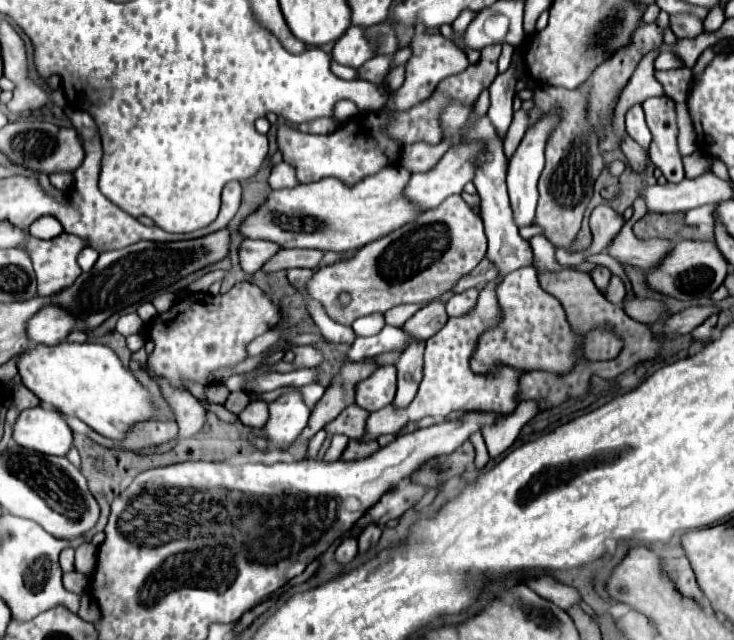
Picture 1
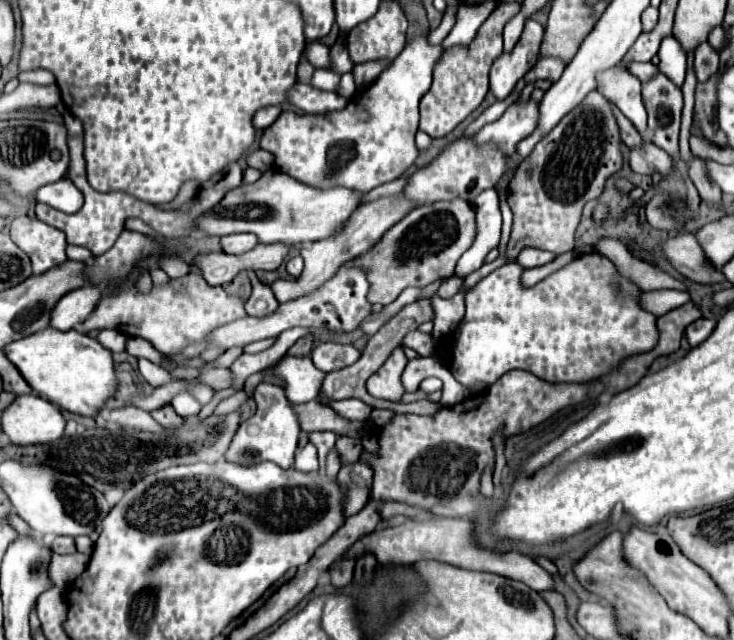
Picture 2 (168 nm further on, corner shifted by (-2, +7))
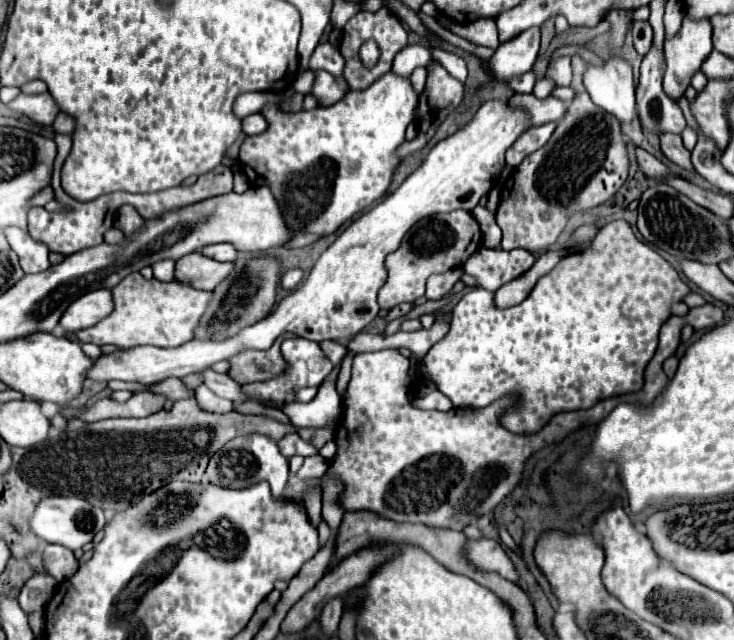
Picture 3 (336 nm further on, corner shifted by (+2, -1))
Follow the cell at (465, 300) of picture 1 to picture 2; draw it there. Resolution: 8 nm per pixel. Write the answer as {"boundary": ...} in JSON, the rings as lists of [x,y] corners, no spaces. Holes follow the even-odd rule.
{"boundary":[[[452,275],[452,277],[448,277],[448,279],[442,281],[442,285],[438,289],[438,295],[444,297],[444,299],[448,299],[448,297],[456,295],[460,291],[460,287],[462,287],[462,279],[456,277],[456,275]]]}

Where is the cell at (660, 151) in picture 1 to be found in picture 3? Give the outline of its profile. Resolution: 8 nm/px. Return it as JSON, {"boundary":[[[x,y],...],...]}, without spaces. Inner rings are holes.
{"boundary":[[[654,47],[644,57],[640,67],[640,81],[636,89],[636,107],[640,123],[648,133],[682,133],[686,119],[674,99],[670,99],[662,87],[662,53]]]}

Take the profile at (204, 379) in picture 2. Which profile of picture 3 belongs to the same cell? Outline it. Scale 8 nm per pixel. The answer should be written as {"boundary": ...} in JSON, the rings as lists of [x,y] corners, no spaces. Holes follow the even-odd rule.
{"boundary":[[[174,377],[164,379],[162,383],[156,383],[156,385],[152,387],[152,391],[154,391],[154,393],[162,393],[162,395],[170,397],[172,401],[178,401],[178,399],[190,399],[190,397],[194,397],[194,389],[188,389],[188,387],[184,385],[184,381],[174,379]]]}

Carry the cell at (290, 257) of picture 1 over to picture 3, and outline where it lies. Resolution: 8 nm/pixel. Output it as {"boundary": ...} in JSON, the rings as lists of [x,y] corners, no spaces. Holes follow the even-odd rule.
{"boundary":[[[200,253],[184,255],[176,261],[176,281],[190,283],[202,291],[214,291],[234,269],[234,263],[220,263]]]}

